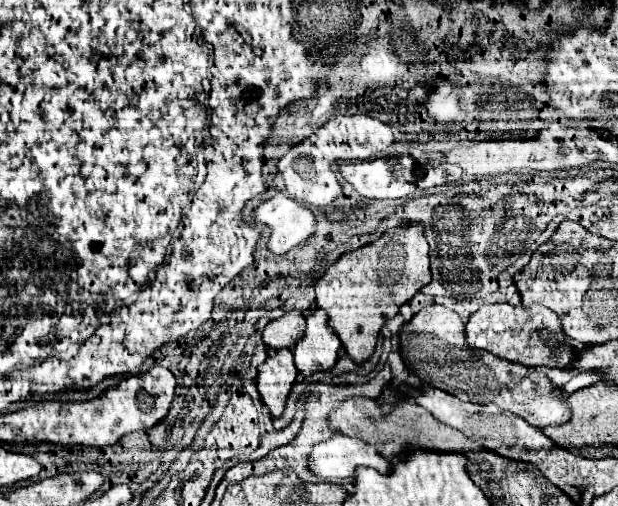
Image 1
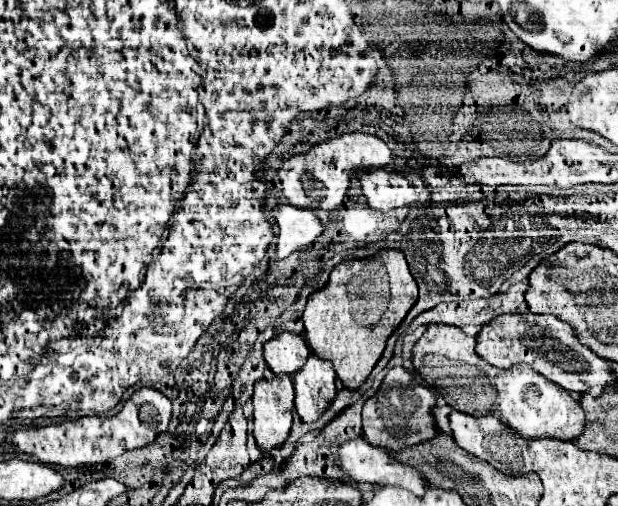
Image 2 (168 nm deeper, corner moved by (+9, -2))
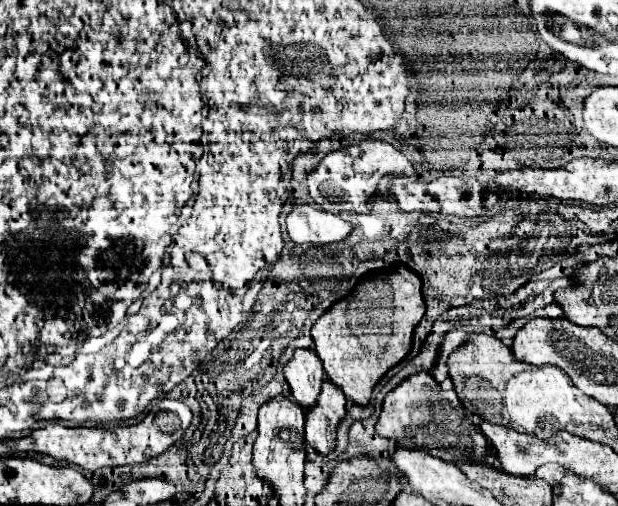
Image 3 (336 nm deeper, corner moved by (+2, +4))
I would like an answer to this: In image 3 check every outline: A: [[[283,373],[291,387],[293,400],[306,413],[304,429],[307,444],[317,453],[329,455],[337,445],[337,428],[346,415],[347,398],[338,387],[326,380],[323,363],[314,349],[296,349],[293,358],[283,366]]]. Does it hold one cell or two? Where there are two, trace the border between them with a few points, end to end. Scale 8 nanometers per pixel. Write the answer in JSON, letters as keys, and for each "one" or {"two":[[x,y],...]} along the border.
{"A":{"two":[[325,379],[320,388],[316,404],[311,409],[305,411]]}}

